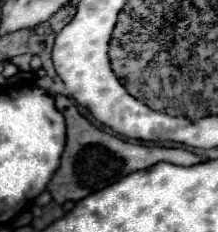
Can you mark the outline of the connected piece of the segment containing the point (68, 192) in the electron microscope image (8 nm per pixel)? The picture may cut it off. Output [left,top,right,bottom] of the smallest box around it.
[47,95,201,205]

